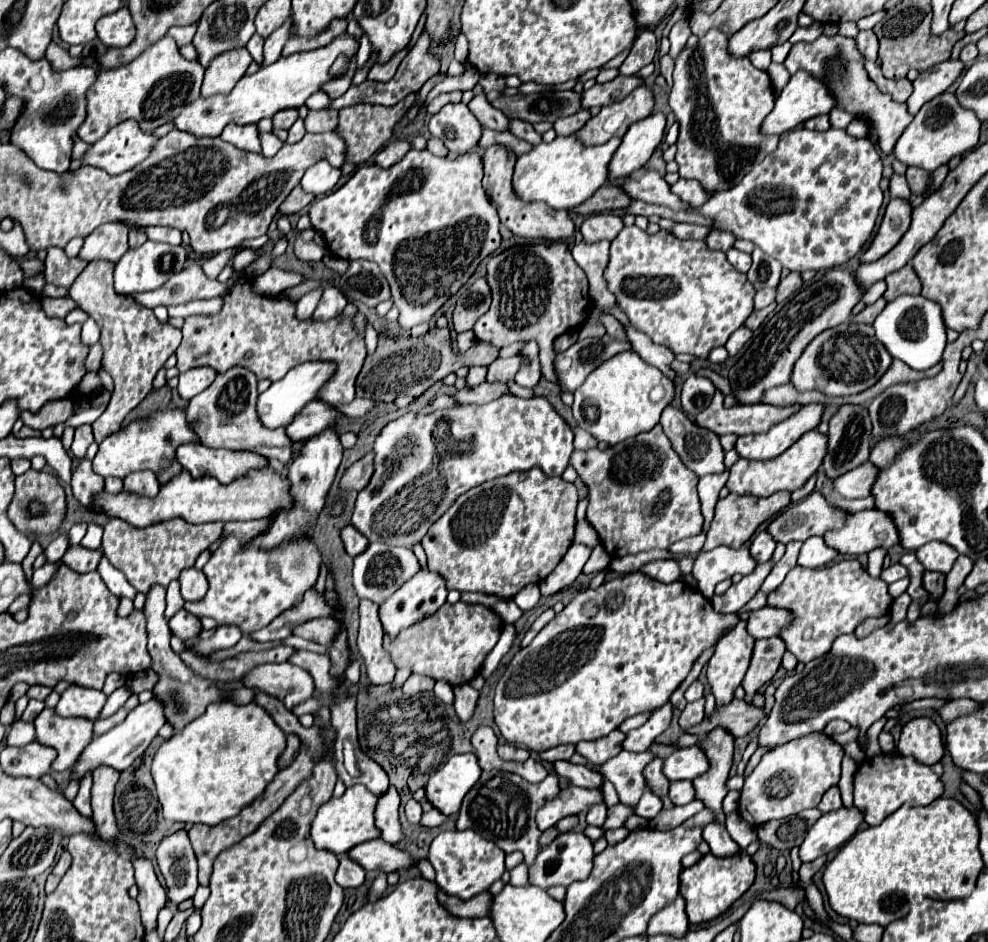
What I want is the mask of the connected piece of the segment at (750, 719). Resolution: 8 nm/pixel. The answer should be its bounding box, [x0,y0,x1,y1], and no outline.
[685,696,775,737]

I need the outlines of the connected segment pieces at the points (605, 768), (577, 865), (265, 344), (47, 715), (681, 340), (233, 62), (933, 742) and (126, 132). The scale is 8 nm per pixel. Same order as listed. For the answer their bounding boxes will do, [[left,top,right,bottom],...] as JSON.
[[589,751,655,807],[529,833,593,889],[177,277,365,403],[35,707,93,771],[605,227,755,359],[201,48,253,95],[897,717,945,765],[81,121,155,175]]

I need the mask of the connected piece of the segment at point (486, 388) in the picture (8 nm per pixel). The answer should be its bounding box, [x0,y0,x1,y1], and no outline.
[455,381,509,405]

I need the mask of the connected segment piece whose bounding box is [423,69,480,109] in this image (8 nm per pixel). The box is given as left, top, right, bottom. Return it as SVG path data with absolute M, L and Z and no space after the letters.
M468 70L460 76L447 77L440 83L438 83L428 94L423 108L426 109L427 105L433 100L434 97L441 93L452 92L452 91L466 91L472 90L473 87L478 83L480 73L477 70Z

